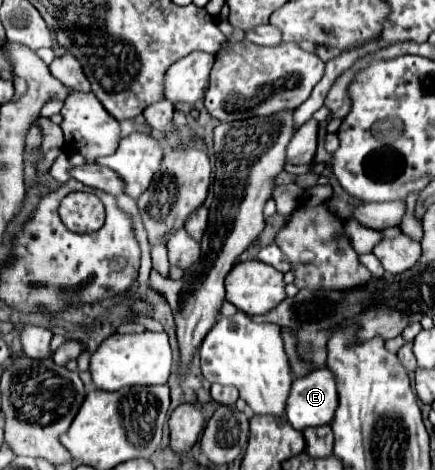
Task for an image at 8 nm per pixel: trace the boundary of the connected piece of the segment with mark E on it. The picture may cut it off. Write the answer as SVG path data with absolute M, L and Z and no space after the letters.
M317 368L307 376L293 380L287 406L285 406L285 414L291 426L295 426L297 430L303 430L307 426L329 424L333 420L335 408L337 408L337 378L329 368Z

